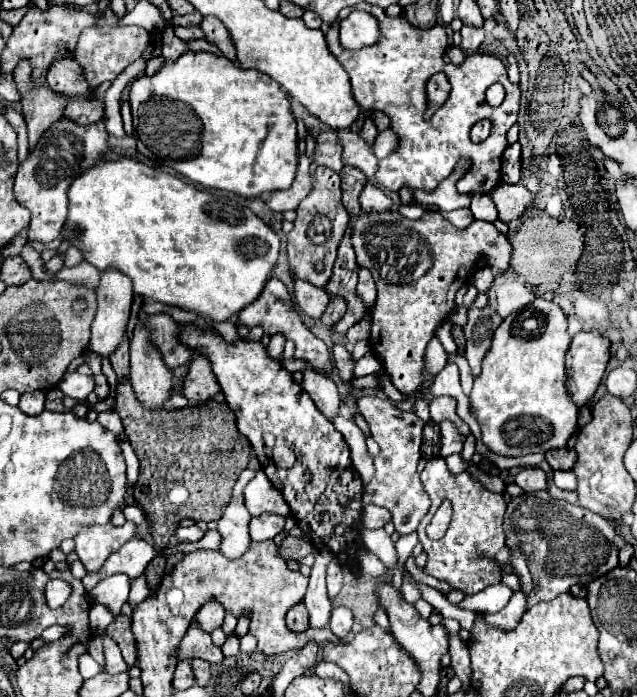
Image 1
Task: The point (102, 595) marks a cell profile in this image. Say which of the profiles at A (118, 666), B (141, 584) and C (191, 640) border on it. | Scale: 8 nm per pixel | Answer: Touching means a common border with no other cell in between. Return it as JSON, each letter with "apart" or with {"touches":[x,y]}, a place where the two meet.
{"A":"apart","B":{"touches":[129,590]},"C":"apart"}

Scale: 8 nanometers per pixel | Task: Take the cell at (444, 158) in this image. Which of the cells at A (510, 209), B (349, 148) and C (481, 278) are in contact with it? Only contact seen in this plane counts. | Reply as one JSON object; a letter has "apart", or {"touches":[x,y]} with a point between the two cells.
{"A":{"touches":[495,187]},"B":{"touches":[376,170]},"C":"apart"}

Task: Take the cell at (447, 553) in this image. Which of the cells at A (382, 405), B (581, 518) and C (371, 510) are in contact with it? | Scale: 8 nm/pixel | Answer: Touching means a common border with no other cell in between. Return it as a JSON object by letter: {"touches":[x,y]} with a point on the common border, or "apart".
{"A":{"touches":[425,490]},"B":{"touches":[502,524]},"C":"apart"}

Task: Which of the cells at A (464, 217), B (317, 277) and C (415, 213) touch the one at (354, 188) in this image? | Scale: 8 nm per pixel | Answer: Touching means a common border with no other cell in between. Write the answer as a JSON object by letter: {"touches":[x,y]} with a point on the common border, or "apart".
{"A":"apart","B":{"touches":[341,195]},"C":"apart"}

